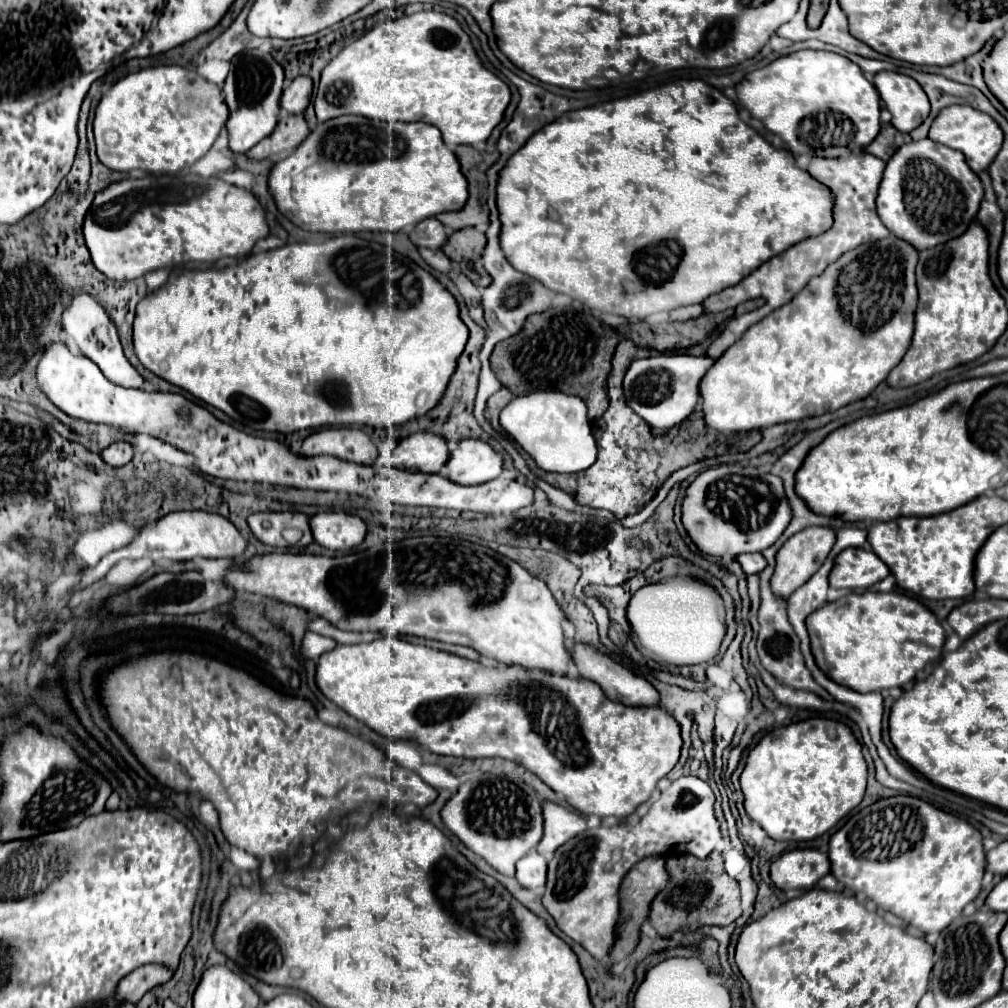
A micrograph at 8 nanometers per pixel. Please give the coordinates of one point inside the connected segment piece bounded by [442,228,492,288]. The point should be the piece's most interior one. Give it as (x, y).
(465, 248)

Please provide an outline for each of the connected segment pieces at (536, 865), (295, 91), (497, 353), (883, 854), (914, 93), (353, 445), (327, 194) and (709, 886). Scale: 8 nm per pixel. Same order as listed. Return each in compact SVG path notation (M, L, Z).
M530 852L516 862L516 880L524 888L538 888L546 884L546 858Z
M298 76L284 90L280 104L290 114L302 114L310 102L310 96L312 96L312 78L310 76Z
M572 306L550 308L530 316L520 334L500 342L492 352L490 364L494 366L498 380L508 386L514 396L528 394L530 390L546 390L548 370L548 390L580 396L588 406L588 418L598 420L608 408L606 376L618 342L618 330L604 326L590 314L590 310L576 310Z
M914 796L882 798L848 818L830 838L830 874L854 892L866 894L884 910L902 918L908 926L928 932L942 932L958 918L968 902L980 892L980 882L986 870L986 852L980 832L962 818L934 808Z
M878 72L874 86L892 112L894 128L900 132L912 132L930 114L928 96L914 78L898 72Z
M328 428L310 434L304 440L300 454L332 454L356 464L374 464L378 458L378 448L360 428Z
M338 116L332 118L324 124L320 124L316 130L310 132L310 136L284 160L276 162L276 166L270 172L268 178L268 186L272 190L272 196L276 200L278 210L296 226L300 226L302 230L308 232L326 232L326 234L338 234L338 232L364 232L364 230L384 230L384 232L400 232L406 230L410 226L416 226L418 222L422 222L424 218L442 214L442 212L458 212L462 210L462 206L468 200L468 182L464 178L464 174L460 172L460 162L456 158L456 154L446 148L442 134L436 126L426 124L426 122L382 122L382 120L370 120L364 116Z
M712 852L708 858L698 860L690 854L678 854L666 858L668 882L654 896L650 904L650 924L660 936L670 936L676 930L700 928L700 926L726 926L742 914L740 906L740 888L738 882L726 876L724 862L720 852Z

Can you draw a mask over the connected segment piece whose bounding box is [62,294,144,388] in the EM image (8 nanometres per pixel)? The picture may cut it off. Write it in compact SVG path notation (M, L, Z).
M78 294L72 300L72 306L64 310L62 316L64 322L64 330L68 334L68 338L72 342L78 344L80 352L90 358L100 370L102 374L112 380L114 384L122 384L126 388L142 388L144 386L144 378L138 374L138 370L126 360L124 352L122 352L122 344L118 340L118 332L114 328L114 324L110 324L108 314L102 310L102 306L98 306L98 302L94 298L90 298L88 294Z

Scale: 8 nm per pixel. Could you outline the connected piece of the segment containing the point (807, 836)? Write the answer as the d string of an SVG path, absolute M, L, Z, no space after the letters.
M824 716L776 728L750 750L740 786L746 814L774 840L812 840L834 828L866 792L866 762L852 730Z

